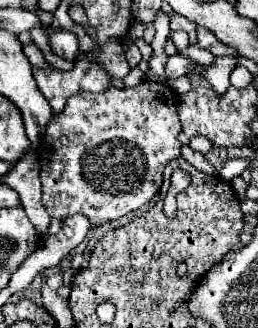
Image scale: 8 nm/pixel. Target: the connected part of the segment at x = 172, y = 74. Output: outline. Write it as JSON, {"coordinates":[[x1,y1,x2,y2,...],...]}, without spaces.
{"coordinates":[[181,54,169,56,169,60,167,60,167,80,185,76,187,72,191,72,189,66,191,66,191,60,187,56,181,56]]}

